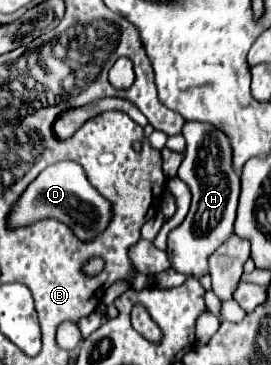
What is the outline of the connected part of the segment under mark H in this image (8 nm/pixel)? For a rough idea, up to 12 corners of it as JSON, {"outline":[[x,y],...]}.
{"outline":[[209,123],[183,125],[177,177],[193,201],[169,233],[171,269],[209,275],[233,235],[239,175]]}

